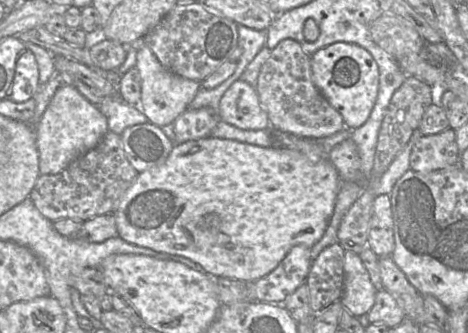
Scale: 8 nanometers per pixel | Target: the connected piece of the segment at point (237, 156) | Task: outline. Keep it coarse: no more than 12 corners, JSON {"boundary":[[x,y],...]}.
{"boundary":[[210,136],[140,172],[131,244],[252,282],[333,215],[338,171]]}

